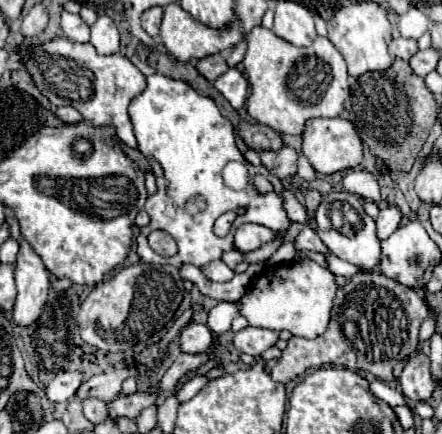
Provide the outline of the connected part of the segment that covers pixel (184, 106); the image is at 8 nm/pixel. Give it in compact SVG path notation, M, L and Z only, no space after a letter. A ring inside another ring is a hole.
M152 74L146 78L146 88L138 96L132 98L128 106L128 114L130 114L134 134L138 140L138 150L150 160L152 172L158 184L156 196L150 196L146 202L150 224L144 226L136 238L136 246L138 246L136 250L142 262L172 264L176 268L180 268L182 264L194 264L202 268L204 264L218 260L224 252L234 248L232 234L244 222L262 224L276 232L284 232L290 228L292 222L284 208L282 182L276 176L272 176L264 166L252 166L250 162L244 160L242 152L236 148L236 136L234 136L232 124L220 114L218 106L210 98L200 96L196 90L192 90L182 80L172 80L162 74ZM230 160L236 160L248 168L250 184L244 190L232 190L222 180L222 170ZM258 174L270 178L274 186L272 192L264 196L256 194L252 180ZM194 196L202 196L202 200L206 202L204 210L196 210L196 212L190 210L190 202L194 202ZM240 206L248 208L246 214L234 220L232 234L218 238L214 234L216 218ZM154 230L164 230L176 240L178 244L176 256L164 258L150 248L148 236Z

